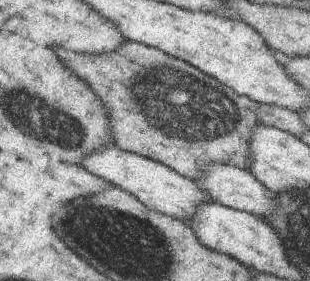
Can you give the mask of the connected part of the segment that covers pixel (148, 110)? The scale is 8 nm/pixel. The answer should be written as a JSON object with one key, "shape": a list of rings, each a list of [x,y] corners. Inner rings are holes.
{"shape":[[[131,41],[118,52],[102,52],[102,56],[86,56],[70,52],[64,60],[74,72],[98,92],[102,104],[110,112],[114,142],[121,150],[134,152],[156,160],[195,181],[201,181],[210,164],[229,164],[249,170],[252,168],[252,136],[256,126],[264,124],[258,116],[258,103],[246,95],[238,94],[222,81],[161,48]]]}

